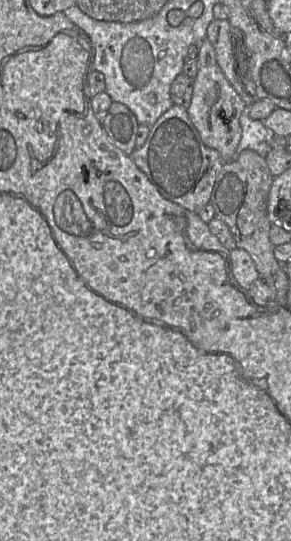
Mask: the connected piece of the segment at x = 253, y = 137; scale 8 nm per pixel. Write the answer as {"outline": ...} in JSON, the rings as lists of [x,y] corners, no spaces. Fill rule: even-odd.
{"outline":[[[248,107],[242,112],[239,121],[242,135],[232,160],[236,160],[244,150],[252,150],[260,156],[266,157],[271,149],[270,141],[275,133],[262,121],[252,119],[248,114]]]}

